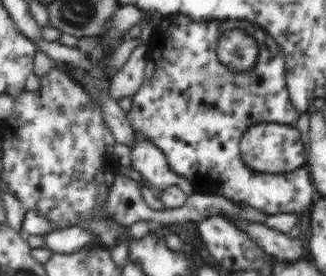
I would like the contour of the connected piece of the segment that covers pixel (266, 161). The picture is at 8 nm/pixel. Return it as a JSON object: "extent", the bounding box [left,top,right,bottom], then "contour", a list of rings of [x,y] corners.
{"extent":[240,123,308,176],"contour":[[[261,123],[250,127],[240,142],[242,162],[255,174],[284,176],[299,169],[308,160],[303,152],[301,134],[296,127],[277,123]]]}

